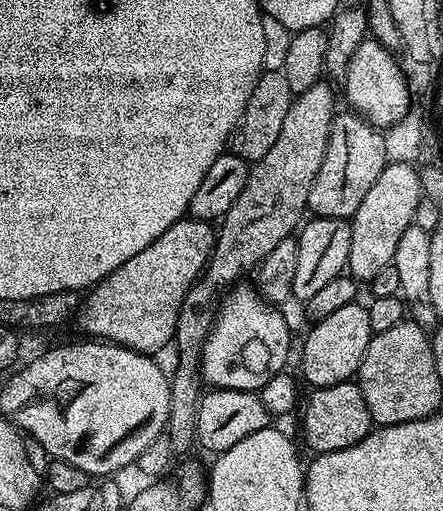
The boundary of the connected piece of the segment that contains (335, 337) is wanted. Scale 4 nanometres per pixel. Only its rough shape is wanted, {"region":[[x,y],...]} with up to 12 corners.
{"region":[[367,305],[310,326],[299,365],[308,386],[356,376],[373,336]]}

